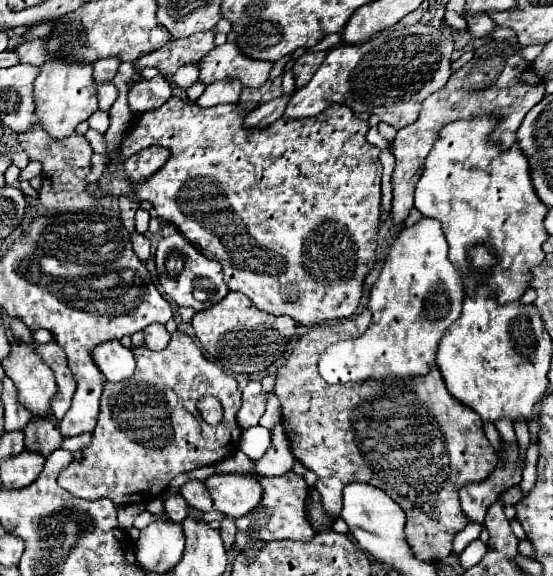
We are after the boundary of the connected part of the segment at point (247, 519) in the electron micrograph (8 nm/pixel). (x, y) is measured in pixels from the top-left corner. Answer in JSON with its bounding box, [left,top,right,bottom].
[234,471,316,559]

